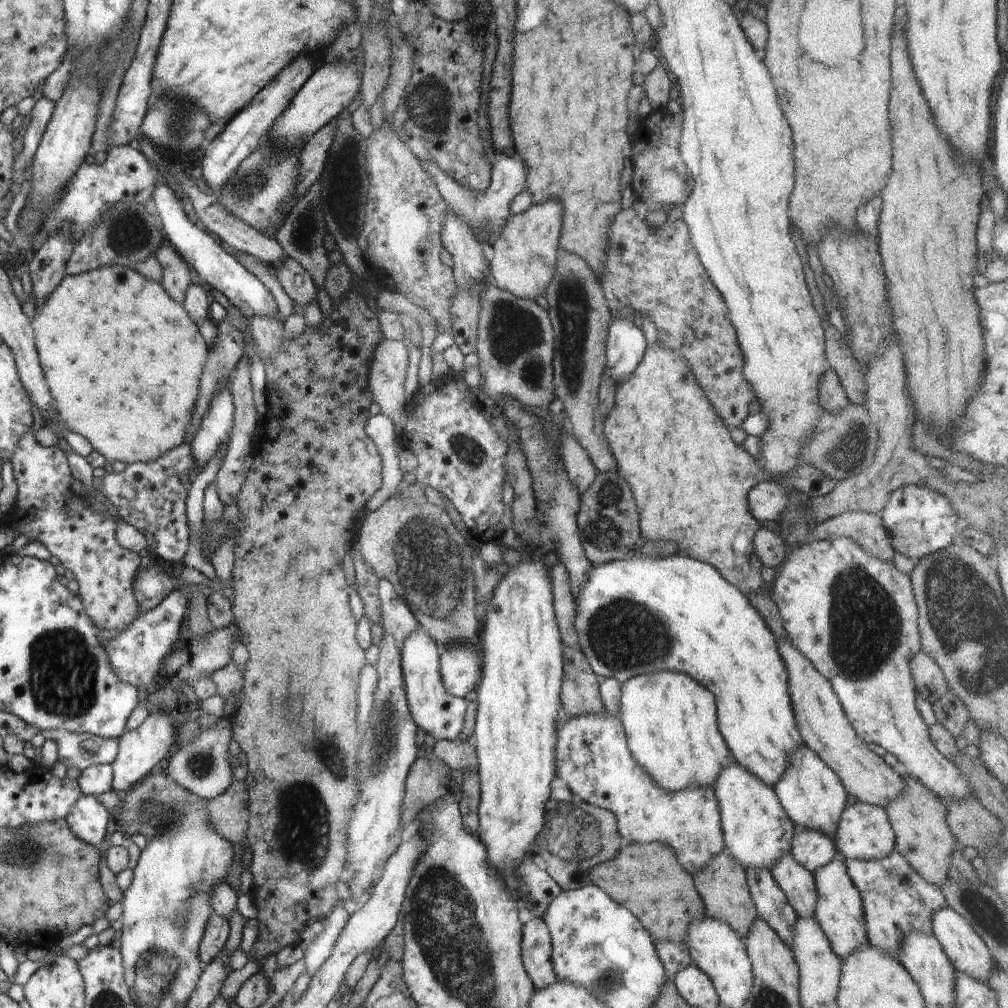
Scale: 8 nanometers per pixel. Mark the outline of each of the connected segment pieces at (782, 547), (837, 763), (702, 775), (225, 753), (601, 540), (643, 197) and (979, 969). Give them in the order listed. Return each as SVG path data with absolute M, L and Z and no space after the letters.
M759 528L754 536L754 552L763 566L778 570L788 555L784 539L772 530Z
M776 639L776 646L788 672L788 692L803 743L822 758L822 762L840 778L846 791L856 796L858 801L885 808L905 788L900 770L888 766L882 757L873 754L868 744L857 736L830 680L822 676L789 640Z
M655 670L629 678L620 686L620 720L626 733L628 750L634 760L652 776L652 780L666 792L680 792L686 788L713 788L718 774L728 766L730 754L720 731L716 716L716 699L708 689L698 686L694 678L684 672Z
M220 717L212 726L200 728L194 740L184 745L166 764L166 774L178 785L186 788L194 796L204 800L222 795L233 784L232 764L230 764L229 744L233 740L231 722Z
M616 471L598 472L593 484L582 494L577 528L584 552L592 565L600 566L634 556L632 549L640 538L640 516L632 496L631 487Z
M666 109L652 111L646 117L638 117L636 132L632 134L632 154L634 174L643 186L630 186L635 200L646 205L663 204L678 206L685 204L691 194L691 178L679 152L679 139L683 112L673 114Z
M948 906L939 909L932 918L932 929L935 938L940 942L944 953L953 965L956 972L961 971L978 981L986 981L991 974L994 960L982 938L972 929L972 926Z

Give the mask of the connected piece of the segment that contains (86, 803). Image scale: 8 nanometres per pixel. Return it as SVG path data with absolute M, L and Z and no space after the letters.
M82 794L70 808L65 820L82 841L100 847L100 842L106 836L110 816L96 796Z

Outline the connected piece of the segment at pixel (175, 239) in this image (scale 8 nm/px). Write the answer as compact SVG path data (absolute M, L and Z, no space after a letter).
M168 184L156 185L151 193L151 200L156 212L158 212L157 218L161 228L166 232L173 248L194 272L194 276L208 290L214 286L215 290L224 294L230 303L238 307L247 318L252 318L255 315L271 315L278 312L275 299L269 290L240 264L238 258L230 256L224 250L224 247L218 244L220 243L219 240L212 234L208 235L201 225L194 225L190 222L183 210L182 200Z

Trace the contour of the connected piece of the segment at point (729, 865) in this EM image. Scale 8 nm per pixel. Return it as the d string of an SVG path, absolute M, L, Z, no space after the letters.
M727 850L722 851L708 862L708 866L702 872L694 874L693 881L696 892L704 901L706 916L728 924L738 934L738 938L744 939L748 936L750 927L759 916L749 891L746 870L742 864L734 860Z

